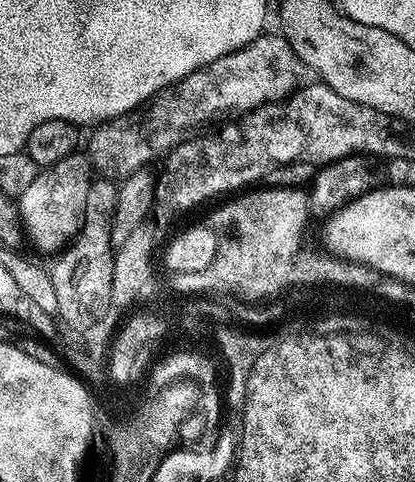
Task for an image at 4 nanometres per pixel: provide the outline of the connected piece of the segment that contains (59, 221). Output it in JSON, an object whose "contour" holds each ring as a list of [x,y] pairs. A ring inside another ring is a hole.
{"contour":[[[87,154],[62,157],[54,165],[43,168],[38,177],[18,200],[18,214],[23,234],[40,251],[60,251],[72,238],[81,234],[86,209],[86,193],[94,181],[92,163]]]}

